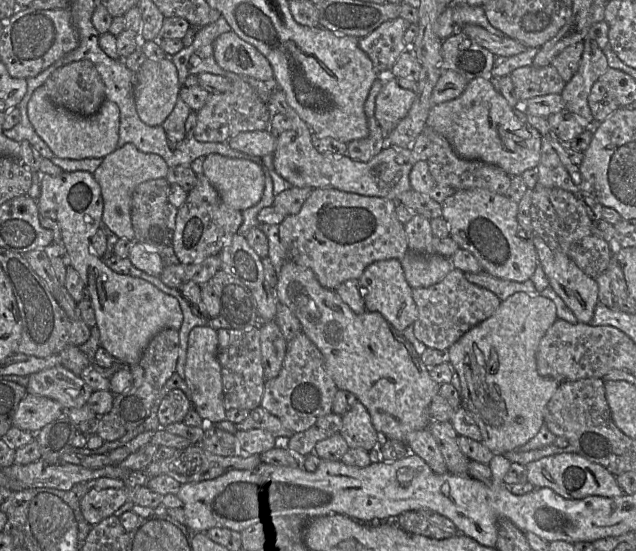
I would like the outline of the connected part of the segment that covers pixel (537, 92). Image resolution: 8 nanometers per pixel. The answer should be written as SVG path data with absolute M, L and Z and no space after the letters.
M552 65L544 67L526 66L510 74L519 101L536 96L561 94L566 82Z

